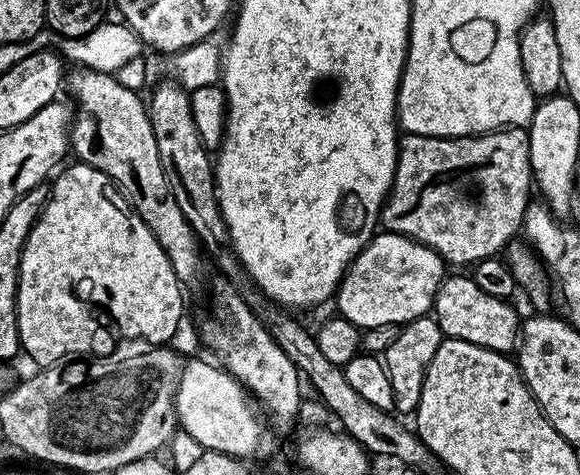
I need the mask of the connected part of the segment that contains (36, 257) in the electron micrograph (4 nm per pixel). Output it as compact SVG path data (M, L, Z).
M79 161L73 162L73 164L73 167L65 166L51 180L53 183L52 187L50 186L48 201L45 203L38 221L26 237L26 245L22 249L22 257L20 258L20 280L16 294L18 337L23 354L25 356L28 354L34 362L40 363L36 365L56 365L69 357L88 357L93 353L103 352L100 351L103 347L114 346L116 339L145 339L148 342L145 344L148 345L167 344L172 341L168 339L175 337L176 330L180 327L180 318L184 315L183 293L185 294L185 292L182 290L182 284L177 279L162 245L158 245L158 241L154 241L154 233L150 233L150 229L146 229L142 217L129 207L128 200L120 193L120 188L112 182L110 177L106 177L106 173Z

